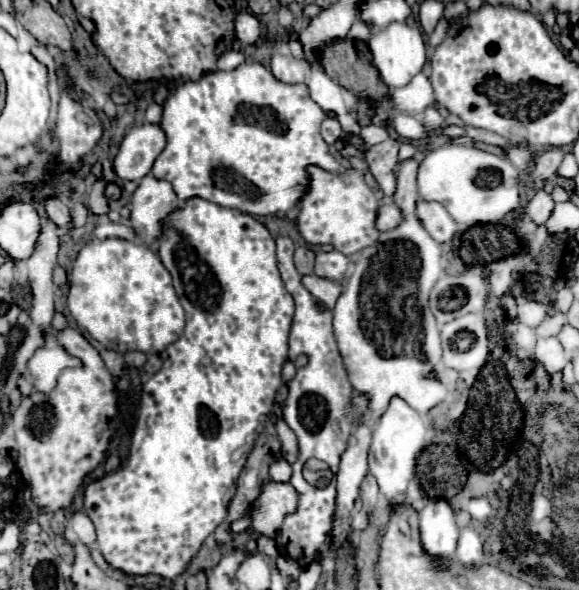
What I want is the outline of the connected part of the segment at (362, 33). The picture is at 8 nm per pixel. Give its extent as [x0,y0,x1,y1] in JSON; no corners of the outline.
[347,20,372,40]

